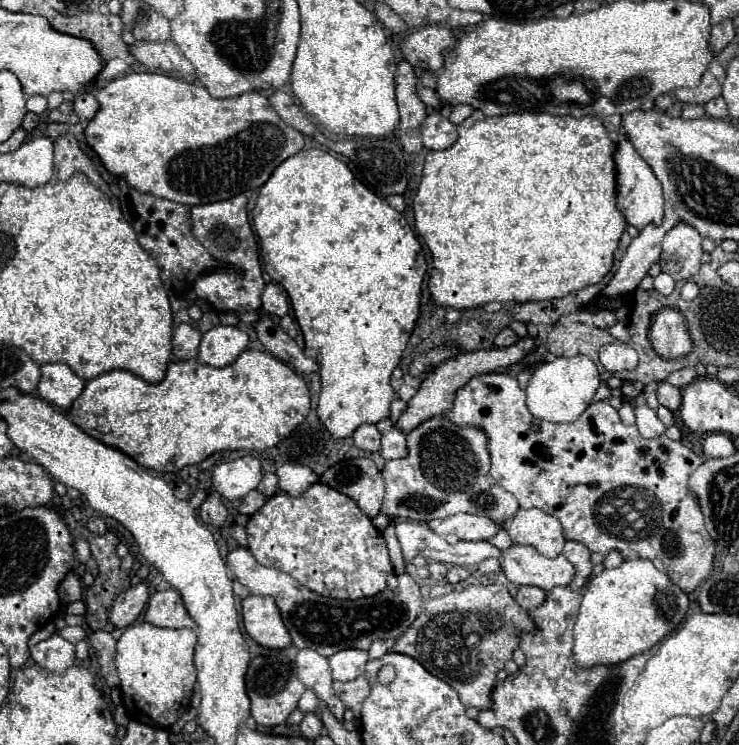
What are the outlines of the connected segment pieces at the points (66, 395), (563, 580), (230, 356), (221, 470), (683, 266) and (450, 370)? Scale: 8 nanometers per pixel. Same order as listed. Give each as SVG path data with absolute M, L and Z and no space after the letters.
M60 362L44 364L40 366L40 372L42 372L42 380L38 384L38 394L46 402L62 410L70 408L70 404L82 394L86 386L86 382L80 376L72 374L72 370L68 370L68 366Z
M510 546L508 550L502 552L500 558L502 570L506 572L506 578L518 586L528 584L528 586L538 586L542 590L552 590L554 586L568 586L574 578L574 566L560 554L556 558L544 558L534 546Z
M216 326L202 334L198 362L208 366L228 366L248 346L248 334L236 326Z
M252 456L223 461L213 468L211 480L211 489L220 496L228 500L240 500L260 484L262 466Z
M686 222L676 224L662 242L662 256L660 266L662 272L670 274L676 282L688 280L700 270L700 256L702 256L702 238L694 226Z
M528 336L528 338L522 338L516 346L508 346L508 348L490 348L490 350L476 350L476 352L460 352L456 358L450 358L446 362L442 362L440 366L432 368L432 372L424 378L420 390L416 392L416 396L408 402L408 408L406 412L400 416L398 424L400 430L404 430L406 434L410 430L414 430L418 424L422 424L424 420L428 418L434 418L434 416L442 416L444 410L448 410L448 406L452 406L452 394L456 394L456 390L460 386L464 386L464 382L468 382L470 378L478 376L478 374L486 374L486 372L494 372L498 368L508 368L516 362L520 362L524 358L526 352L534 350L534 340Z

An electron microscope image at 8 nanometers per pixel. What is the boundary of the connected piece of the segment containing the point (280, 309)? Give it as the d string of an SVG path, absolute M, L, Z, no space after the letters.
M276 282L266 284L262 292L262 308L264 312L274 314L274 316L286 316L290 312L290 304L288 304L288 298L282 286L278 286Z

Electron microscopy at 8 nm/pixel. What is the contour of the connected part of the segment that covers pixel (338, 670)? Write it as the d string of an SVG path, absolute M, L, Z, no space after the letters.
M348 648L348 650L340 650L340 652L332 654L328 658L328 662L332 668L332 678L348 682L348 680L354 680L364 674L364 666L368 662L368 652Z

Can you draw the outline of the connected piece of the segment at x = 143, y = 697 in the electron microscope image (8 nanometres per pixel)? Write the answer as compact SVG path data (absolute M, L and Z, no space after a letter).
M150 622L130 624L124 628L116 646L116 670L122 684L122 700L128 716L150 726L172 726L186 700L192 698L196 684L194 668L196 632L190 628L158 628Z

